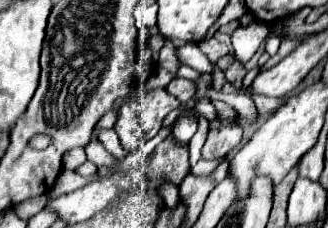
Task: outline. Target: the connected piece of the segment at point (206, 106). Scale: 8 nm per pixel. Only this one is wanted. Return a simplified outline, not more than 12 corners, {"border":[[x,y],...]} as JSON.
{"border":[[208,98],[201,99],[195,106],[201,116],[215,124],[217,111]]}

